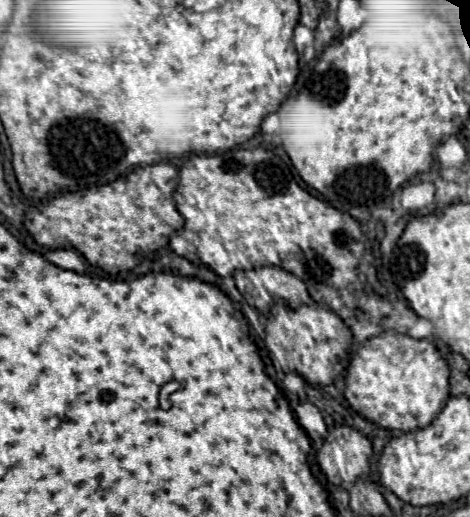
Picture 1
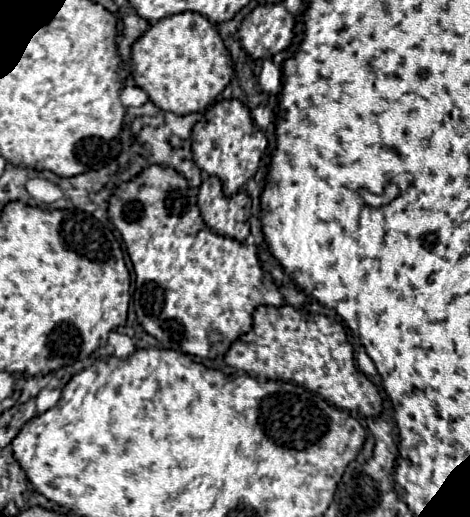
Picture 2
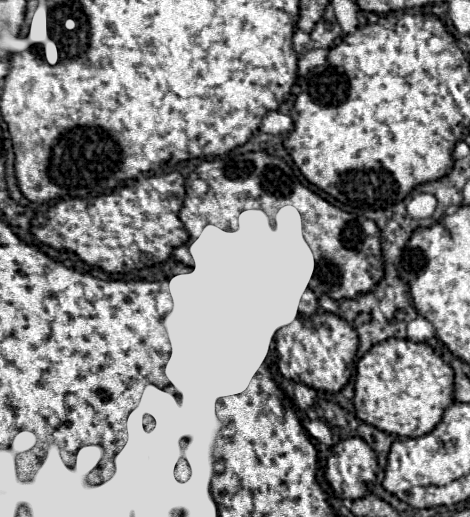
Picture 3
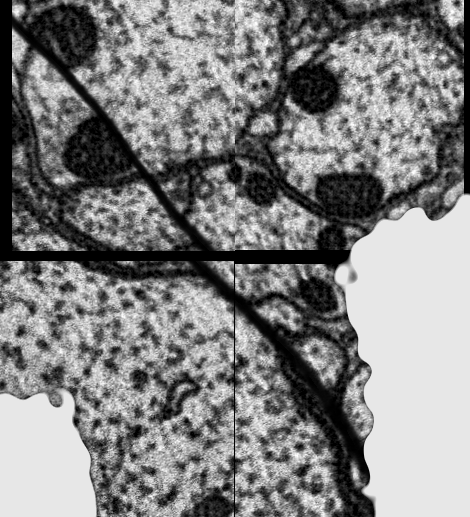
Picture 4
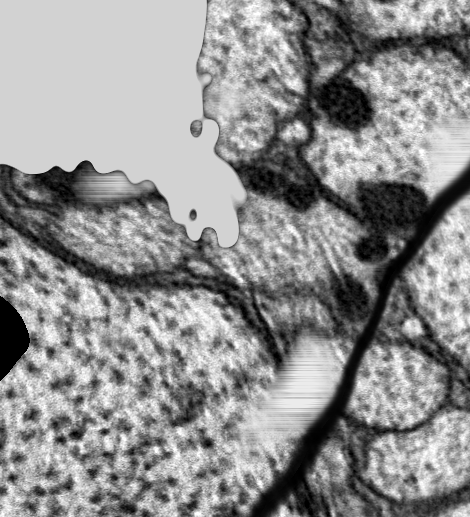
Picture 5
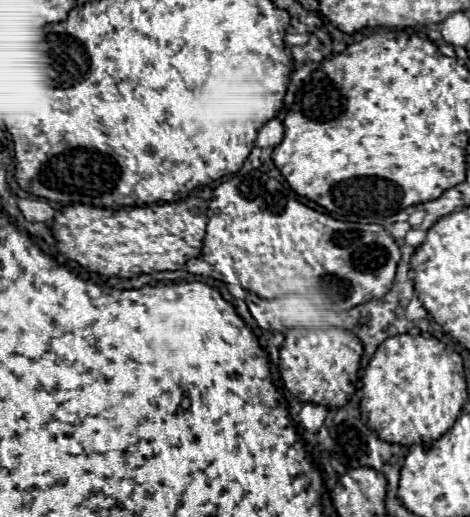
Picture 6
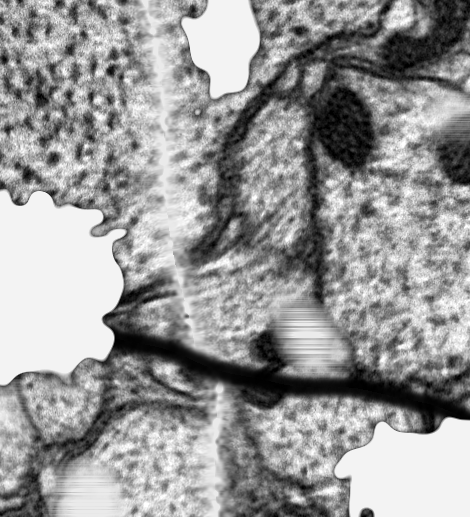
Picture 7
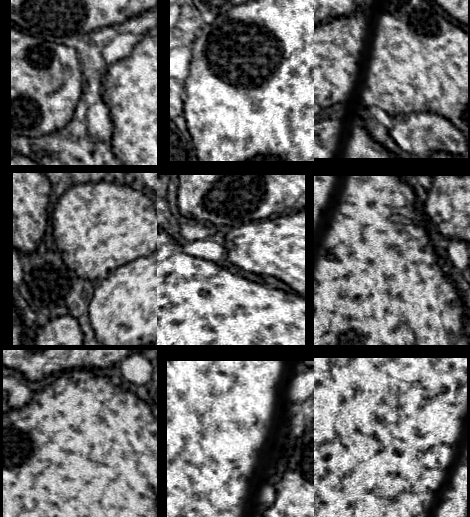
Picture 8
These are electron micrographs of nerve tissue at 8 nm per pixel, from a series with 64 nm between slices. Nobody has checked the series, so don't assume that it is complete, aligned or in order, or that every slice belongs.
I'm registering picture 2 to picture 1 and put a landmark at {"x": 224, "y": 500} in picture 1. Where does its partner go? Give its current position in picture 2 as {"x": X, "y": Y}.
{"x": 404, "y": 68}

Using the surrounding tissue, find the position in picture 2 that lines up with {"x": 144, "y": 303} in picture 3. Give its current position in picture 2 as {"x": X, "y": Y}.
{"x": 335, "y": 282}

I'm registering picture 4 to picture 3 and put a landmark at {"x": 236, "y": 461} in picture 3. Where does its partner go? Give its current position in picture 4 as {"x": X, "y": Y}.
{"x": 245, "y": 458}

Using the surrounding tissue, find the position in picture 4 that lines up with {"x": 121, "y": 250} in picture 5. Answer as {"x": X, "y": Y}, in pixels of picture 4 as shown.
{"x": 136, "y": 232}

